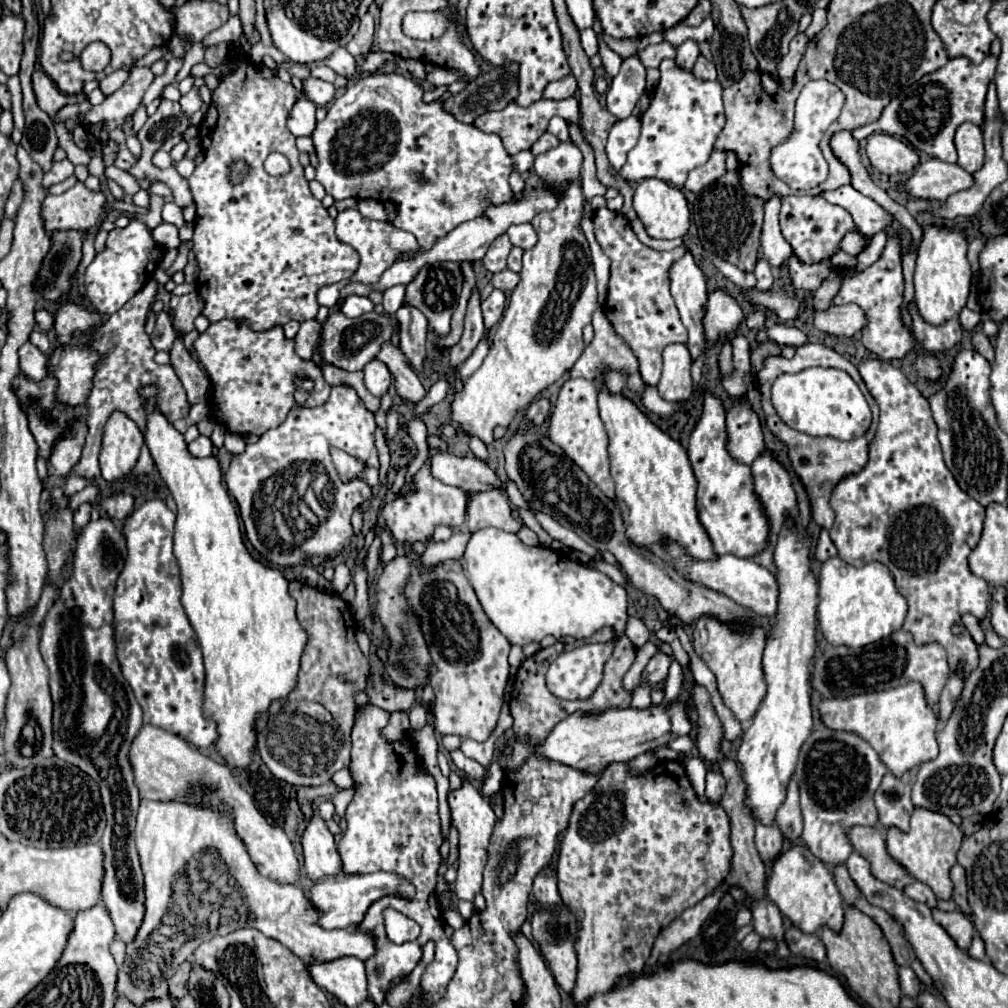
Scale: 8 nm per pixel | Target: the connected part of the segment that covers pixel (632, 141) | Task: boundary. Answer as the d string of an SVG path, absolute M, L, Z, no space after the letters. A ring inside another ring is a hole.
M634 115L616 123L610 129L608 143L606 143L606 155L608 155L610 165L616 171L620 171L622 165L626 163L628 151L638 143L638 135L640 135L640 119Z

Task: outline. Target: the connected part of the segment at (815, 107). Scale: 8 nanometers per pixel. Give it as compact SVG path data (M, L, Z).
M812 81L806 83L798 101L796 101L796 119L794 119L794 131L776 145L770 153L770 169L772 173L782 179L790 189L814 189L824 182L828 175L828 164L819 148L820 139L824 131L838 119L840 109L844 103L844 95L840 95L838 87L832 87L828 81Z

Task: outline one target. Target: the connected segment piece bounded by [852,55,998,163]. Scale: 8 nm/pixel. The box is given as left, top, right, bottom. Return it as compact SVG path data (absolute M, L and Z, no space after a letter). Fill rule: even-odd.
M988 55L978 65L968 63L968 59L964 57L950 59L940 71L934 71L932 75L924 75L924 79L914 83L912 87L916 89L912 95L898 95L884 107L882 115L876 121L854 129L852 135L858 141L866 139L876 131L888 135L904 135L904 139L908 139L916 149L928 153L930 157L946 163L956 163L954 133L958 125L962 125L964 121L976 125L984 121L984 99L986 99L988 83L994 79L996 61L998 59L992 55Z

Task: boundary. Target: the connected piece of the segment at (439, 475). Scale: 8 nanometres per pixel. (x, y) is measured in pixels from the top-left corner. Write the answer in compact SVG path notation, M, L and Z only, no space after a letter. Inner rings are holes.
M434 453L430 457L430 473L434 479L478 493L502 487L502 479L476 457L456 457L450 453Z

